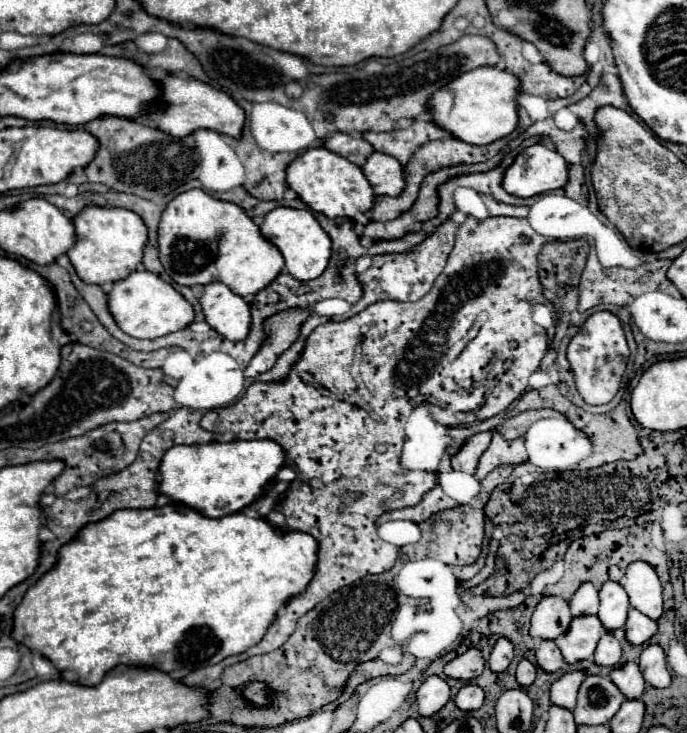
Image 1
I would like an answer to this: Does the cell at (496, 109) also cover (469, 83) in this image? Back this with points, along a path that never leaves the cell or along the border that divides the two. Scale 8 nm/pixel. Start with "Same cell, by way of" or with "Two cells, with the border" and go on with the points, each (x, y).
Same cell, by way of (478, 99)

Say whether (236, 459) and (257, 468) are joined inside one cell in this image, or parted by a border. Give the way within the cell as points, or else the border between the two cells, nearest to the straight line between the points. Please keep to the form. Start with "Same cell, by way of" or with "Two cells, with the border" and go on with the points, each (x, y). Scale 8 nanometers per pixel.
Same cell, by way of (253, 471)

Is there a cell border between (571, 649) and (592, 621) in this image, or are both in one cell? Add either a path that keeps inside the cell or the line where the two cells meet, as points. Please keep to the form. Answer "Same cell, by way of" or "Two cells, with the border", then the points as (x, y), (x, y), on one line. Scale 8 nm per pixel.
Same cell, by way of (579, 634)

